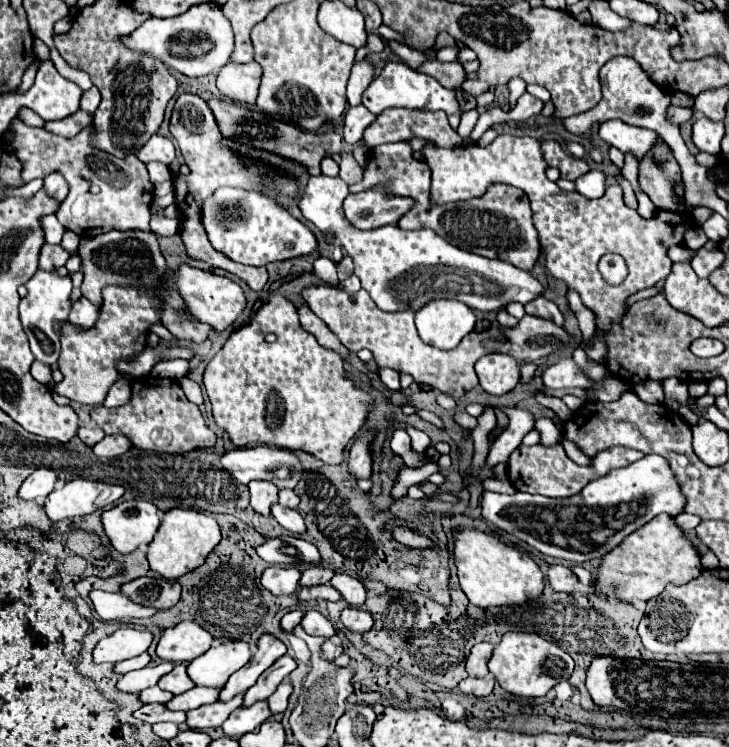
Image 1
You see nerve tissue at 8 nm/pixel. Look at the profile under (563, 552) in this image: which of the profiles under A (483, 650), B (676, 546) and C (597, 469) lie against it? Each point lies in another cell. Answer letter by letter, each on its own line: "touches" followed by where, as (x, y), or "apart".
A: apart
B: touches (637, 529)
C: touches (583, 486)

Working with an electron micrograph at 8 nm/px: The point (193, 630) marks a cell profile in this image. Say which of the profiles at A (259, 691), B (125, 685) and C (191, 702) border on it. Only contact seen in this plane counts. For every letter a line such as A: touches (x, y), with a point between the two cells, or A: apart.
A: apart
B: touches (168, 661)
C: apart

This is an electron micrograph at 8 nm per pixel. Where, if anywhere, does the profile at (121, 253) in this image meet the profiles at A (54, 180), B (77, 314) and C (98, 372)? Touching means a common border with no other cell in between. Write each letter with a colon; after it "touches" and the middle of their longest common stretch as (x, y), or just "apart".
A: apart
B: touches (90, 301)
C: touches (126, 286)

